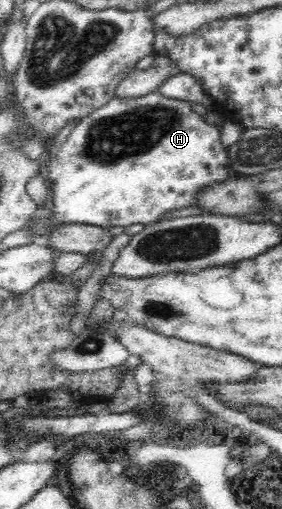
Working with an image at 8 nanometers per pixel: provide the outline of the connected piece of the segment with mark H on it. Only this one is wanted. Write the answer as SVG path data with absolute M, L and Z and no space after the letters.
M159 91L146 94L140 97L128 97L120 98L114 97L95 109L92 113L89 113L86 117L83 117L68 139L62 144L57 145L52 153L47 157L50 160L48 163L48 181L50 181L49 187L52 187L52 221L44 227L40 227L36 231L36 237L44 237L46 233L50 233L52 229L57 228L58 225L80 223L80 225L98 226L101 228L116 227L128 227L128 225L136 225L136 223L142 223L147 226L148 224L154 224L158 222L158 219L166 213L166 211L172 211L172 209L180 209L180 207L194 206L194 195L200 189L206 188L206 185L216 183L216 181L226 181L230 177L230 167L228 167L228 152L225 145L221 142L221 131L219 126L212 126L202 118L202 112L198 112L194 105L190 102L164 97Z

